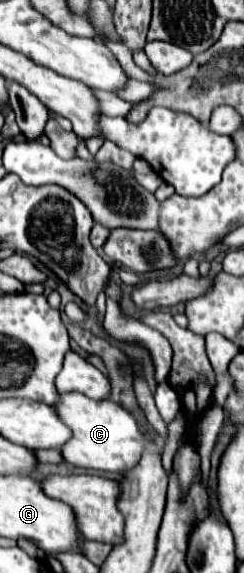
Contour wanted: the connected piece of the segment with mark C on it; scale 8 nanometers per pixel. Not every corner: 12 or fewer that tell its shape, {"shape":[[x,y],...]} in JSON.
{"shape":[[63,395],[75,467],[127,473],[145,451],[135,417],[115,401]]}

